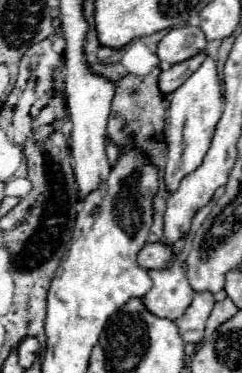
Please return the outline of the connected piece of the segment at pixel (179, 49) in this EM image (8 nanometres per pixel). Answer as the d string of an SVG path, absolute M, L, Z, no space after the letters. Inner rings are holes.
M182 26L182 28L172 28L160 40L156 56L160 58L160 62L178 64L204 50L206 50L206 38L202 30L196 26Z

